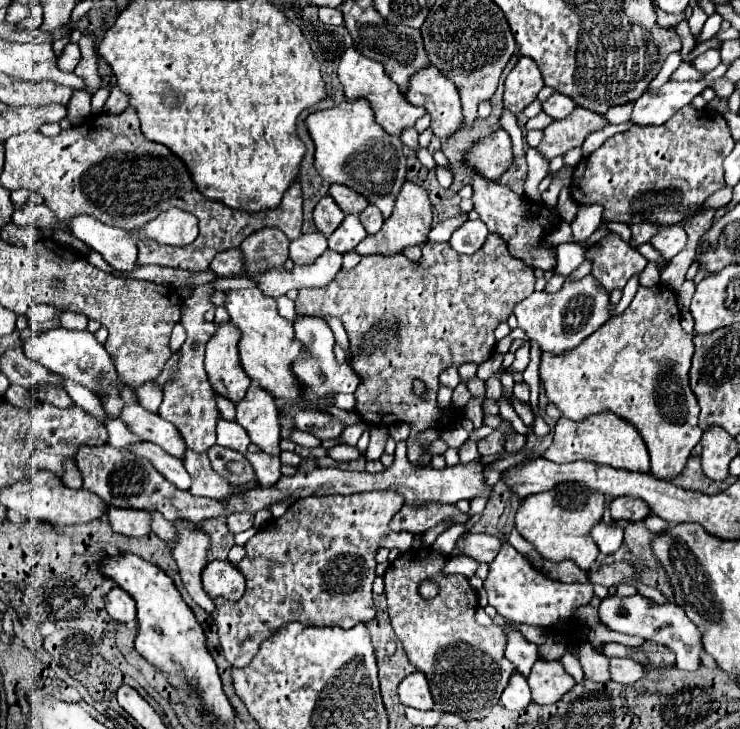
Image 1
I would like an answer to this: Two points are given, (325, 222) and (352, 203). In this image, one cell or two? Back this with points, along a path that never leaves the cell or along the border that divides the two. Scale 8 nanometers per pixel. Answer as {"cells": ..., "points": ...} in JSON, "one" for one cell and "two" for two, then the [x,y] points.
{"cells":"two","points":[[329,195],[332,196],[332,198],[334,198],[336,204],[338,204],[338,206],[342,209],[342,212],[344,212],[344,214],[347,215]]}

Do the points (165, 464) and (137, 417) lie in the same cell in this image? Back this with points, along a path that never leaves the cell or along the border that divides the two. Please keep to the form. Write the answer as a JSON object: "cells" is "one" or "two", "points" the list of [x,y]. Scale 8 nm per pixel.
{"cells":"two","points":[[142,441],[157,444],[160,448],[162,448],[163,451],[166,451],[168,454],[170,454],[170,456],[175,456],[176,458],[183,460]]}

